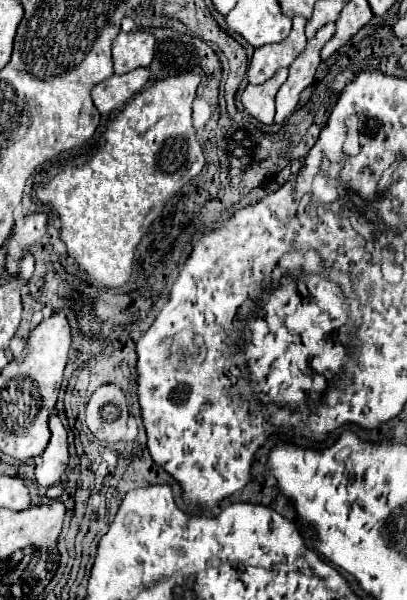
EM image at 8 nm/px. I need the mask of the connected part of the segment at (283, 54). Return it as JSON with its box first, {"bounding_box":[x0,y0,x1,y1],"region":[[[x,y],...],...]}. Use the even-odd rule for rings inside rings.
{"bounding_box":[247,16,307,84],"region":[[[295,16],[293,30],[283,42],[271,44],[271,46],[261,46],[255,50],[255,54],[249,62],[249,72],[247,72],[249,84],[263,84],[279,68],[293,64],[293,60],[299,56],[299,52],[303,52],[307,46],[305,24],[307,24],[307,20],[303,16]]]}

